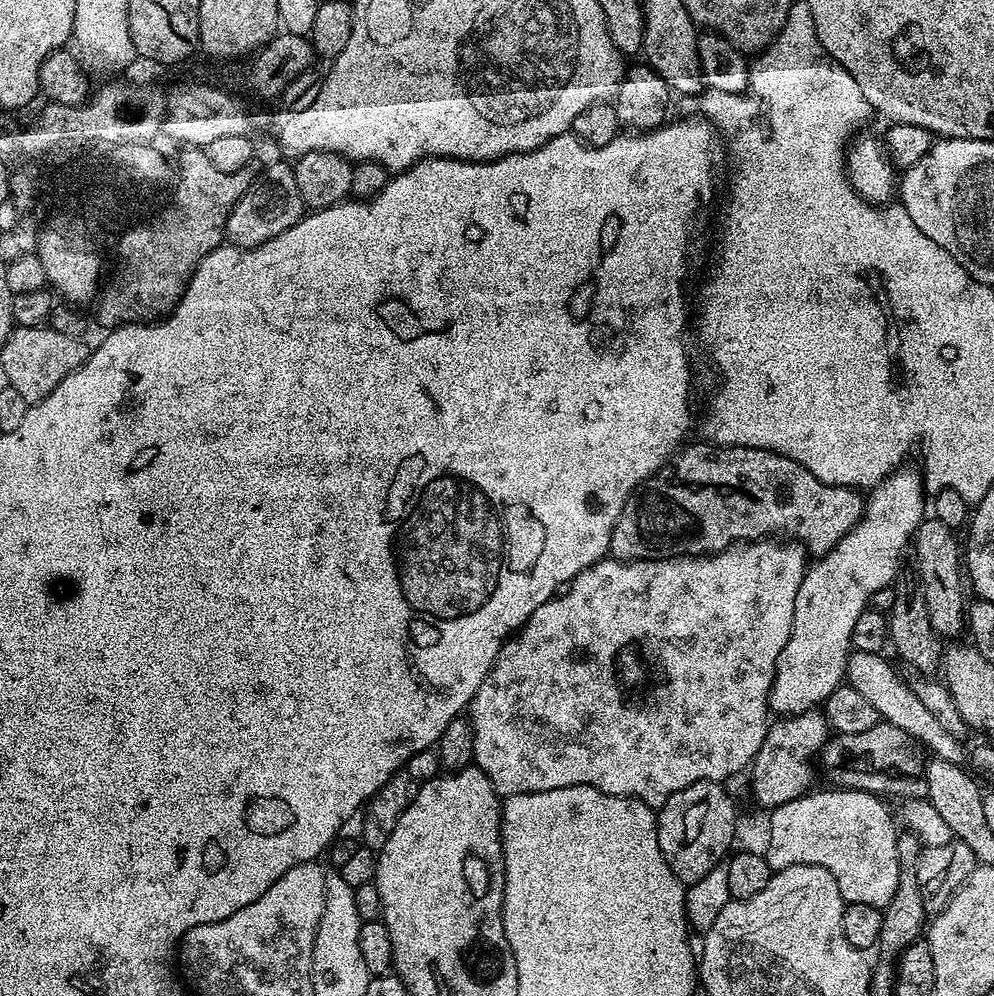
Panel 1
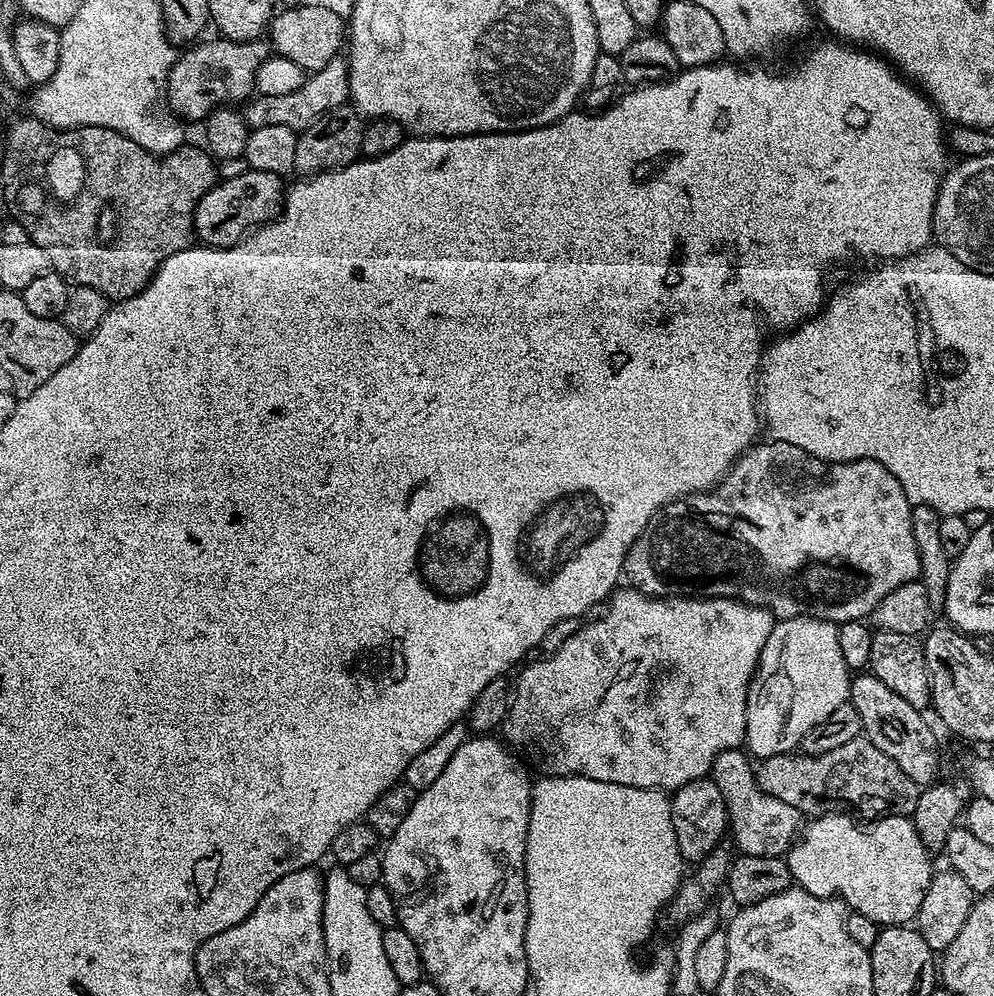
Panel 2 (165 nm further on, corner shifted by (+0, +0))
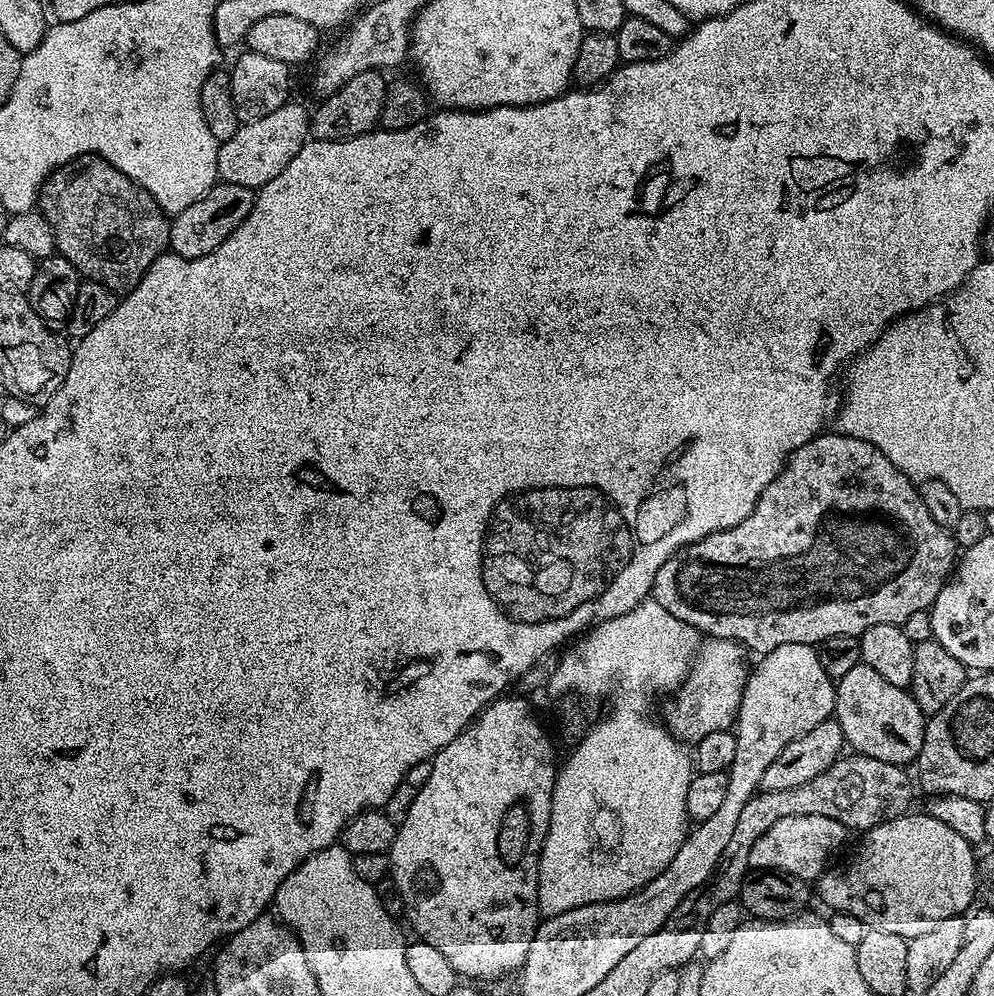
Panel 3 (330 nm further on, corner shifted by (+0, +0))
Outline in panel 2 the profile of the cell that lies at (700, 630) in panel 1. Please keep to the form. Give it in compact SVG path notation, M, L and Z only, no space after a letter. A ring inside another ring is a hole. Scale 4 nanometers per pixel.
M631 586L617 587L604 610L604 617L601 620L596 620L585 628L584 625L577 627L573 636L563 640L555 650L549 651L552 653L549 654L548 660L536 660L533 664L525 663L519 669L520 677L514 680L512 690L512 705L502 725L503 739L513 749L525 748L529 756L527 759L540 764L539 771L546 776L585 776L598 782L614 782L622 786L661 790L675 790L686 786L686 782L705 779L709 775L715 756L720 751L740 748L744 744L748 687L760 663L762 646L766 646L766 638L770 638L770 630L774 623L772 613L726 596L657 598L639 592L637 588Z

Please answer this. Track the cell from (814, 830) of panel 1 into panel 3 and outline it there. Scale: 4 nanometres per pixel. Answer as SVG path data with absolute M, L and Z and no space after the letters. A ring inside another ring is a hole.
M913 814L895 816L893 820L887 820L878 826L867 829L867 831L861 835L864 837L861 838L860 845L856 848L856 853L854 853L841 868L835 868L835 866L829 867L818 877L818 885L820 884L818 896L821 896L821 898L829 904L829 909L831 909L832 912L854 914L854 918L858 918L862 921L868 929L886 930L886 934L898 934L907 941L914 939L918 934L926 934L935 924L942 922L944 918L964 916L965 913L973 907L972 899L975 901L978 896L976 890L976 866L978 856L977 853L972 853L975 852L974 846L970 842L966 842L966 838L962 838L962 834L957 834L955 830L950 830L950 826L946 826L946 822L938 822L938 818L927 814L921 814L921 816L912 815Z

